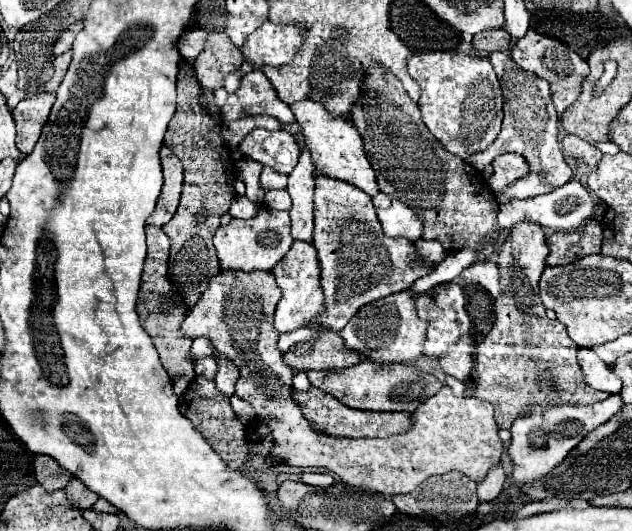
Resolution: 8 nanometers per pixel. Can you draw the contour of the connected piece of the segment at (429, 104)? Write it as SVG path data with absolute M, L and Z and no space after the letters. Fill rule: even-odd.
M454 50L420 52L410 56L408 74L420 86L422 122L450 154L468 160L496 140L502 126L502 92L486 56Z

